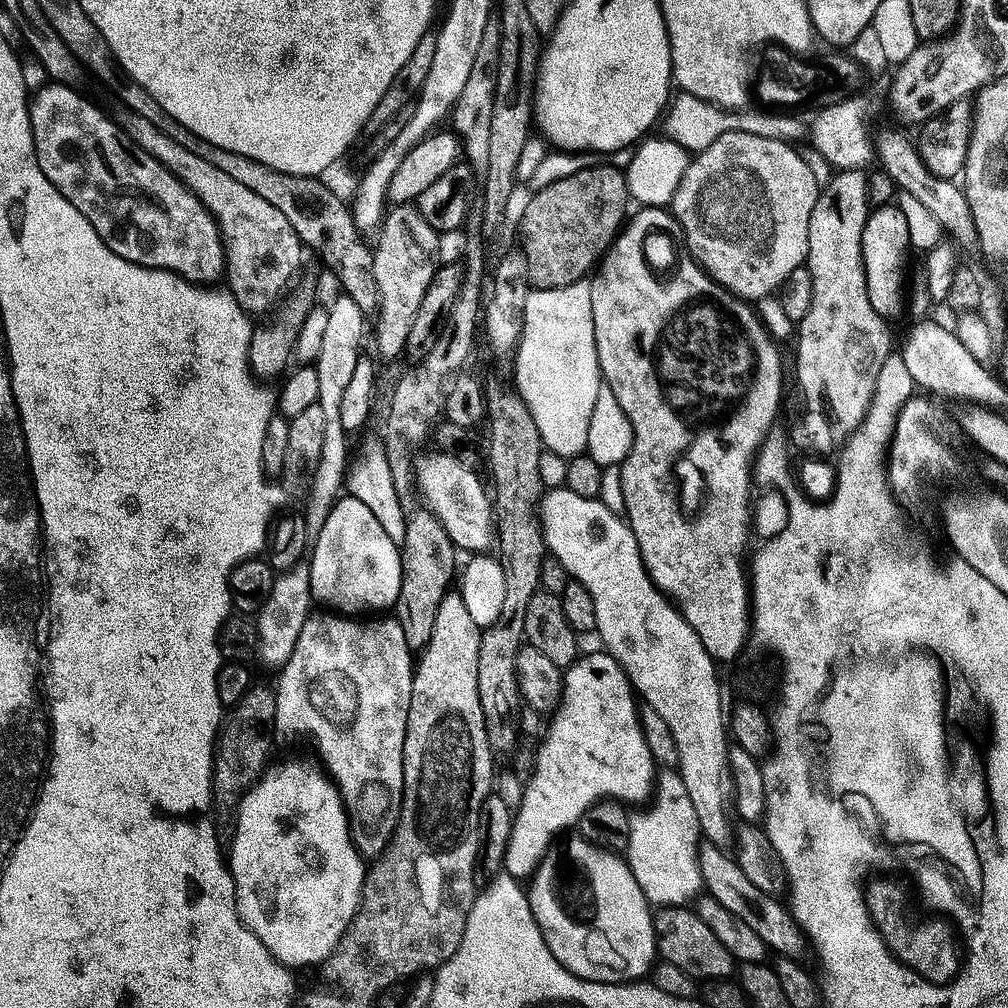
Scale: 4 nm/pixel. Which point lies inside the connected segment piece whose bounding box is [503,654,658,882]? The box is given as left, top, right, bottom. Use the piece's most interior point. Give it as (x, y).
(595, 751)

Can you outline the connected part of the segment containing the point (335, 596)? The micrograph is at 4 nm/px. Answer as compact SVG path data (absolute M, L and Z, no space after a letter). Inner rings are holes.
M345 499L333 506L320 528L320 537L315 537L310 548L312 599L336 614L387 613L387 608L395 609L402 594L401 545L383 529L365 503Z

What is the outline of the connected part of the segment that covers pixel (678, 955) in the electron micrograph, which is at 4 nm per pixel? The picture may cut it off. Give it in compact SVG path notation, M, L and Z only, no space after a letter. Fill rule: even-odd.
M688 906L661 907L655 913L654 923L656 926L656 950L663 963L678 966L678 970L686 970L686 974L690 974L697 982L728 982L733 979L732 975L735 974L736 968L738 972L738 962L730 954L730 950L726 950L726 946L722 946L722 942L718 942L714 930L710 930L710 926L706 926L706 922L702 922L699 911Z

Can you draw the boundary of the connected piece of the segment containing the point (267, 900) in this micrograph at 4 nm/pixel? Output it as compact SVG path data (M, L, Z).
M288 760L285 764L273 763L269 767L258 783L244 794L244 800L240 803L238 815L235 817L236 837L232 840L232 856L230 852L230 871L236 884L236 909L240 920L266 946L266 950L270 950L272 957L289 970L312 968L315 964L324 966L332 956L335 956L343 936L351 927L360 908L366 879L366 860L357 848L357 841L350 827L348 809L344 806L340 789L330 779L329 773L319 763L316 764L311 764L308 760Z

